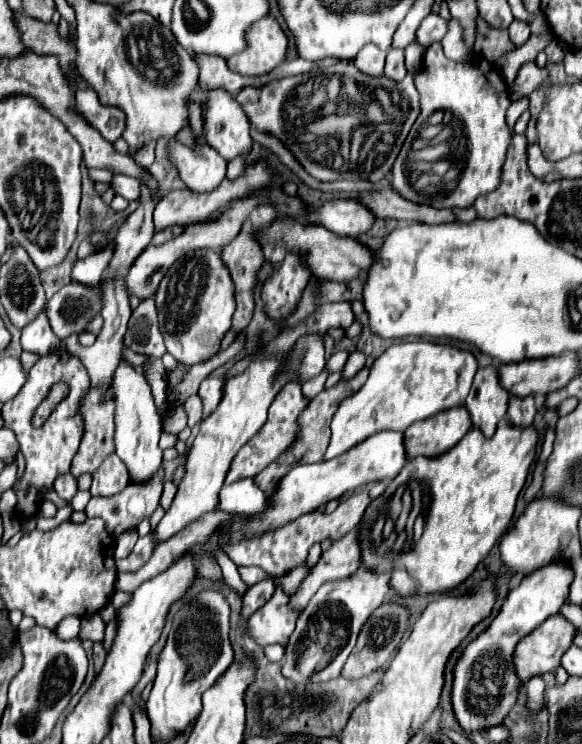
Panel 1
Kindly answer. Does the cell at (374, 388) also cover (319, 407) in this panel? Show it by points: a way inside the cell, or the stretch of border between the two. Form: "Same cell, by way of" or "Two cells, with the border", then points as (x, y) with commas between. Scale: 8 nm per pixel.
Two cells, with the border (323, 461), (331, 438), (331, 423), (334, 414), (337, 412), (338, 406), (348, 396), (355, 394), (366, 383), (369, 369)

